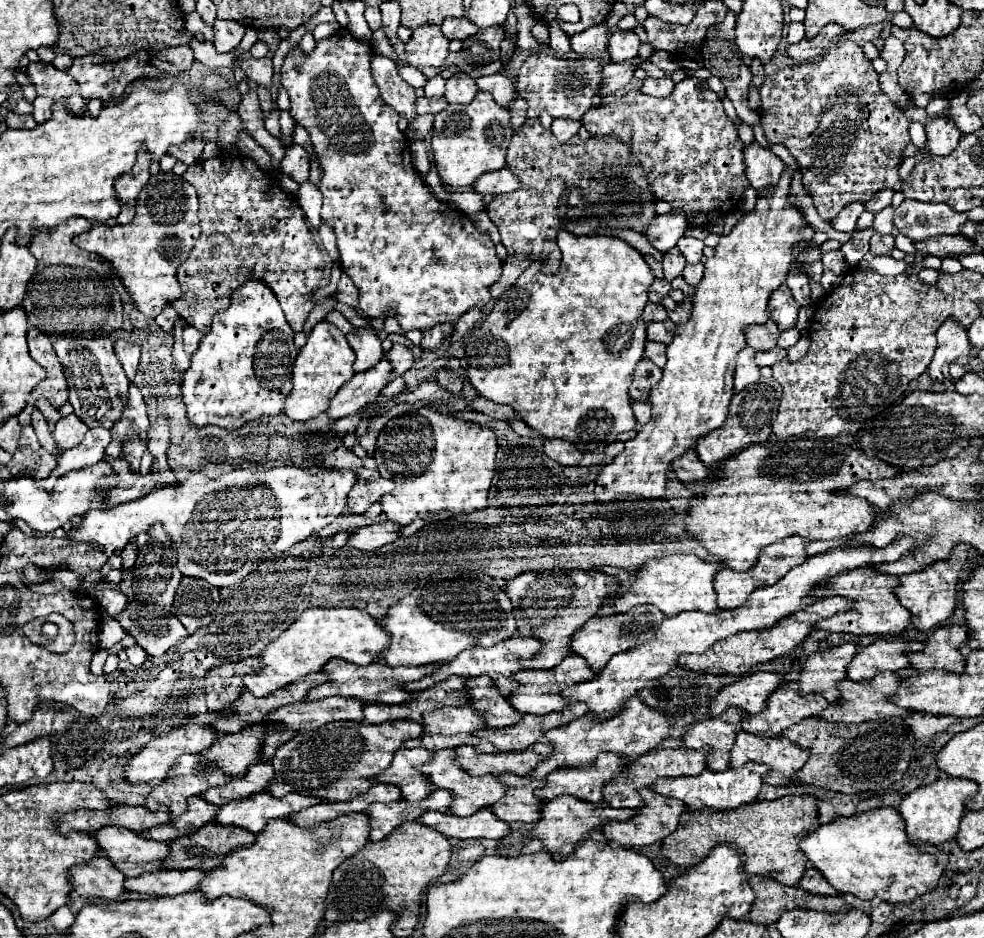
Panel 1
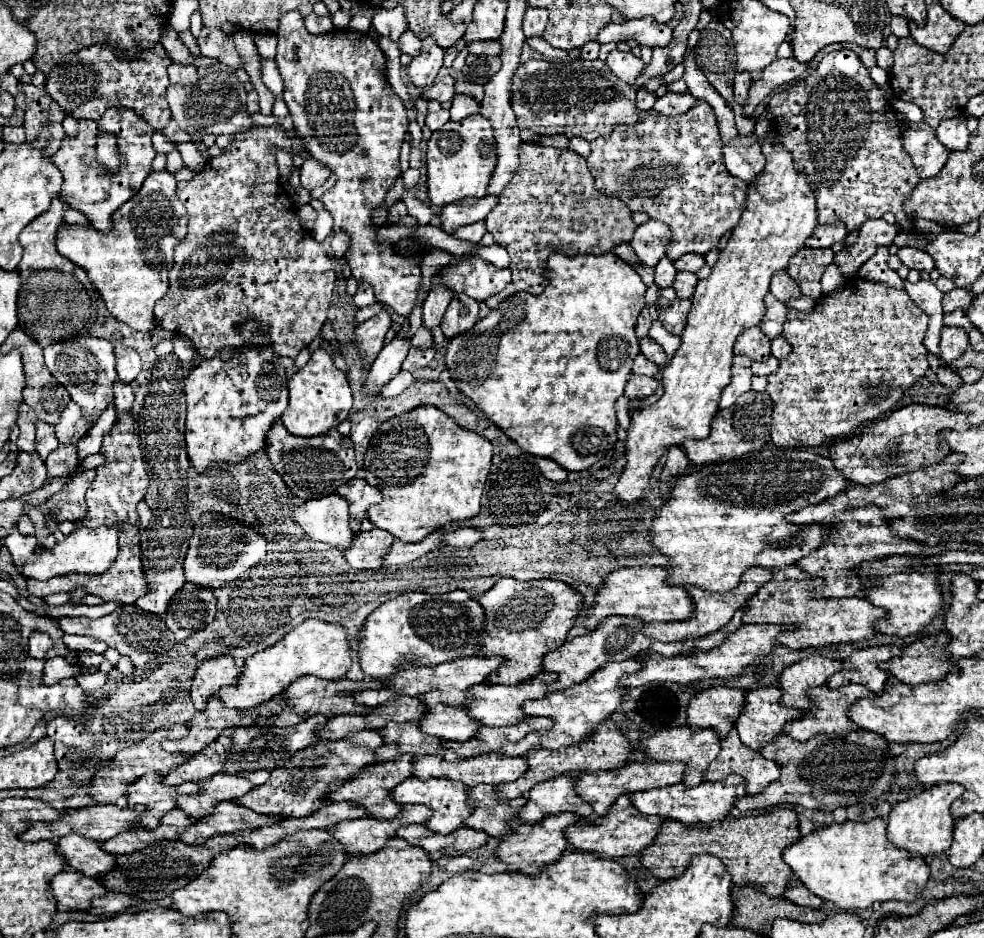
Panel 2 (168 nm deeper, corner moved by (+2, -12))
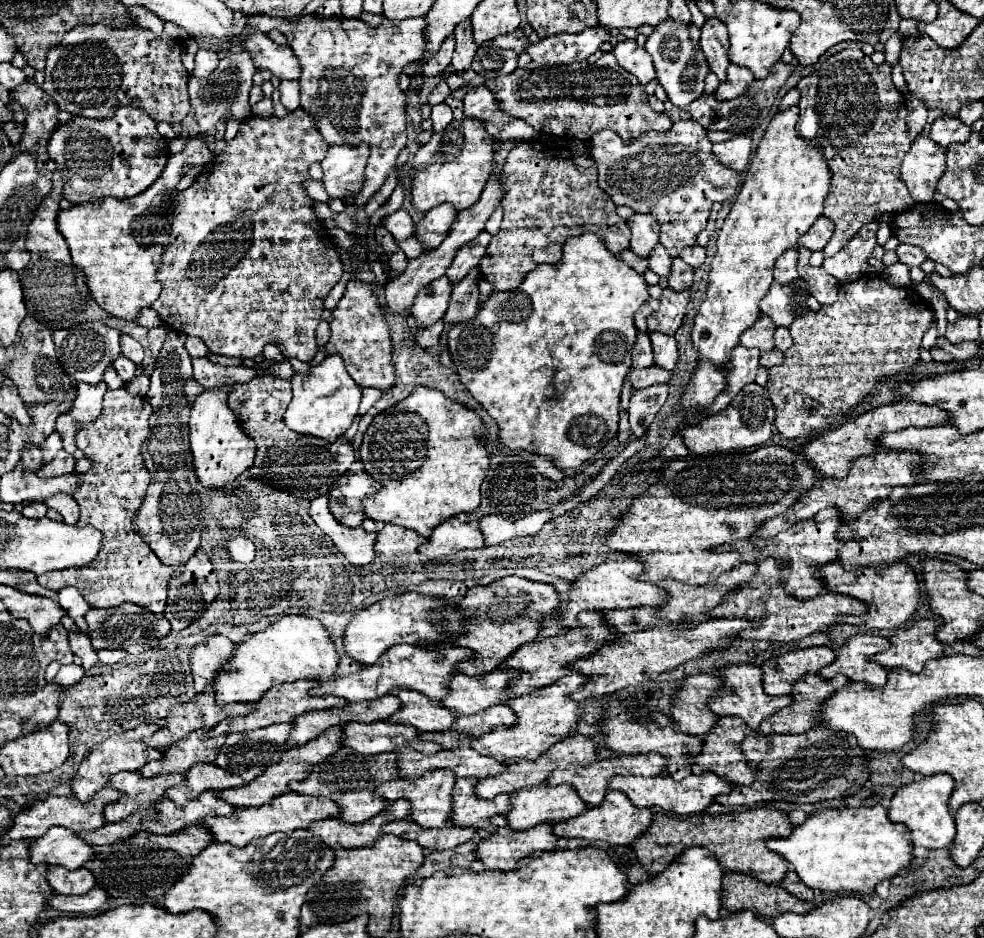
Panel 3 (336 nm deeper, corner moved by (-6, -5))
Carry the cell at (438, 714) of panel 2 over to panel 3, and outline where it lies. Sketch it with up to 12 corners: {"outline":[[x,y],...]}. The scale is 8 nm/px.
{"outline":[[397,688],[401,714],[389,722],[421,732],[449,730],[457,712],[423,692]]}

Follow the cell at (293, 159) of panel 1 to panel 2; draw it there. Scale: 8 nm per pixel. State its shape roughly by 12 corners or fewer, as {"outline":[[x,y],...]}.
{"outline":[[307,157],[301,167],[301,185],[307,191],[323,185],[331,169]]}

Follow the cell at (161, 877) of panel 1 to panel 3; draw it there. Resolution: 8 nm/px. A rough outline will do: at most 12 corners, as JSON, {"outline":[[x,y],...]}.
{"outline":[[105,888],[83,896],[53,896],[49,906],[63,912],[95,912],[109,902]]}

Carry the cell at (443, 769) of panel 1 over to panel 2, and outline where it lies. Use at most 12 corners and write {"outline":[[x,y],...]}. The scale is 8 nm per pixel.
{"outline":[[409,777],[391,791],[399,805],[427,805],[423,825],[453,833],[473,811],[451,779]]}

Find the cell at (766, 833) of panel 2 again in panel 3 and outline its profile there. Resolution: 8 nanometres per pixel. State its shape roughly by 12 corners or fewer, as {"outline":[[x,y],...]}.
{"outline":[[775,808],[669,816],[631,846],[653,876],[687,848],[705,846],[723,868],[781,884],[789,836]]}

